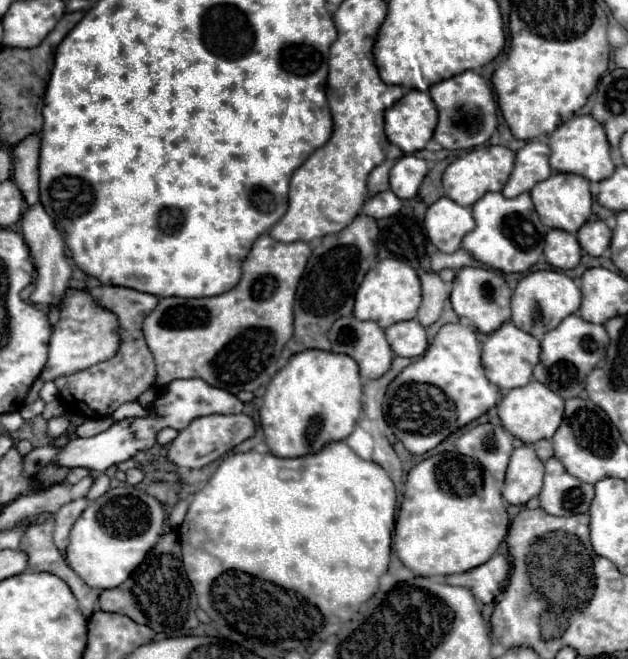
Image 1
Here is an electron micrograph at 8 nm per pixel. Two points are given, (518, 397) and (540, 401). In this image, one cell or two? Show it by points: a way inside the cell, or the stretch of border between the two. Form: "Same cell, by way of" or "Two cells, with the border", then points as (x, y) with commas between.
Same cell, by way of (528, 410)

